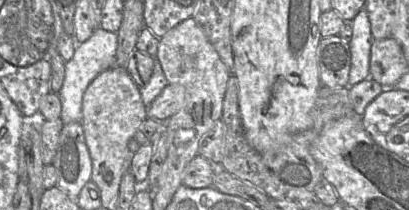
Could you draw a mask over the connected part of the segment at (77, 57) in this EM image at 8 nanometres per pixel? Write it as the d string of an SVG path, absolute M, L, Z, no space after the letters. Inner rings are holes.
M97 28L88 40L77 44L73 57L65 62L65 77L58 93L62 106L60 119L63 124L81 123L82 100L87 87L100 73L117 66L117 33Z

